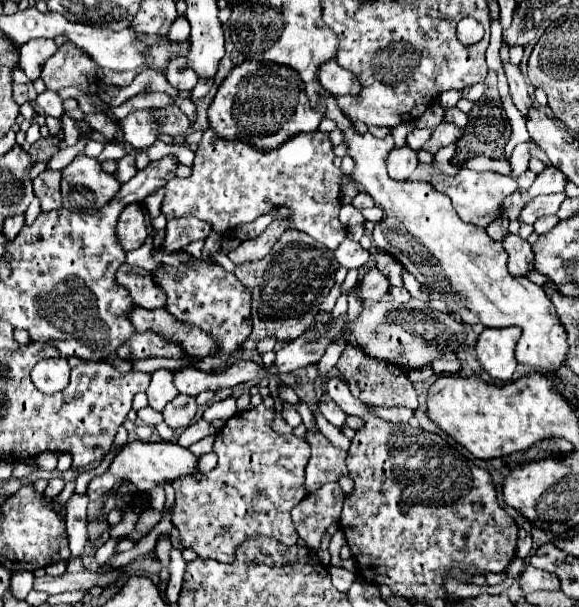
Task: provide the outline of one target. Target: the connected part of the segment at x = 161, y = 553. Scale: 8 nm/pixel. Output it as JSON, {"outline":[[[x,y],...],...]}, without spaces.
{"outline":[[[161,537],[159,541],[157,541],[157,547],[155,547],[155,555],[157,555],[157,559],[161,561],[161,565],[167,569],[169,567],[169,551],[171,551],[171,541],[169,539],[165,539],[165,537]]]}

